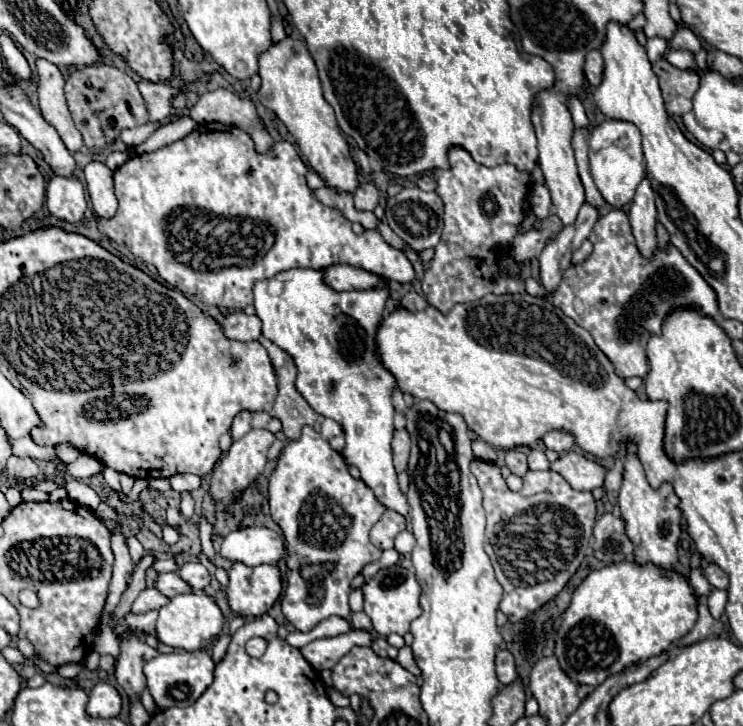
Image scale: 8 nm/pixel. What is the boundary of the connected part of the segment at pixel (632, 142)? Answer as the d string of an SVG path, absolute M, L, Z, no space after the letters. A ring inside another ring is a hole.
M606 118L602 124L598 124L590 134L588 144L588 158L590 158L590 174L602 194L602 198L610 206L626 206L632 202L632 194L636 192L636 186L644 178L644 154L642 154L642 138L640 130L626 120L612 120Z

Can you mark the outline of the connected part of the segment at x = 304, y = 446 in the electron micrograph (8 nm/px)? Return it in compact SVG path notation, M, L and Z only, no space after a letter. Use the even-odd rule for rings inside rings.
M304 426L302 436L290 444L280 454L278 466L268 482L268 502L274 522L282 528L286 538L286 566L288 566L288 588L282 596L282 612L286 620L300 632L312 630L320 620L330 616L348 618L352 614L348 606L348 596L352 592L350 582L360 570L380 558L380 550L370 542L370 528L382 518L386 506L374 496L374 492L362 482L350 476L348 466L336 450L330 448L316 430Z

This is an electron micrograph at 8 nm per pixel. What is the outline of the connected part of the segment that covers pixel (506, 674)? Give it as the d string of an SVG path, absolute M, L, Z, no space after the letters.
M500 650L496 656L496 674L500 684L508 686L516 680L516 668L514 668L514 658L508 650Z

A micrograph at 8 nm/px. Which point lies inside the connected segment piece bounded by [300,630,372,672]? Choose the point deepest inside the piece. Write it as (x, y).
(322, 655)

